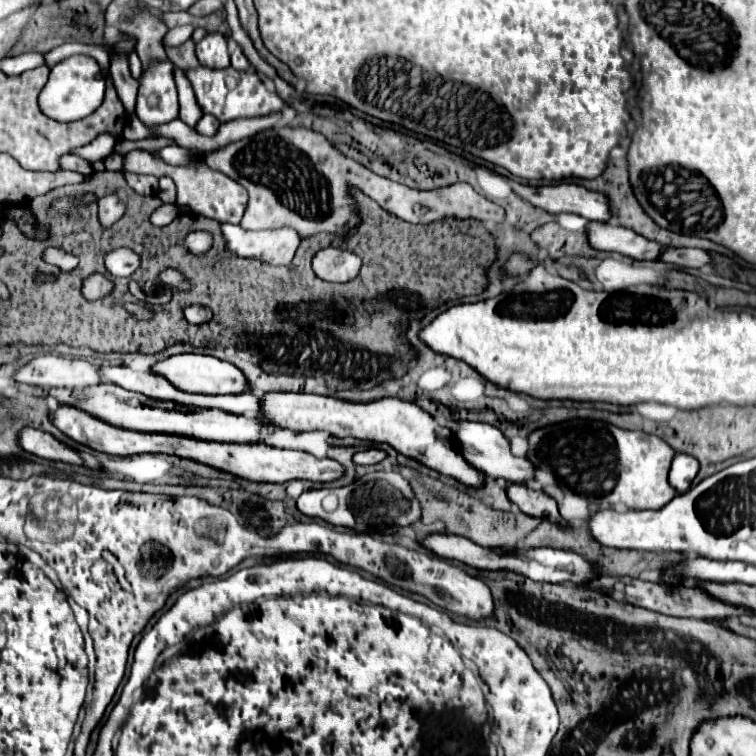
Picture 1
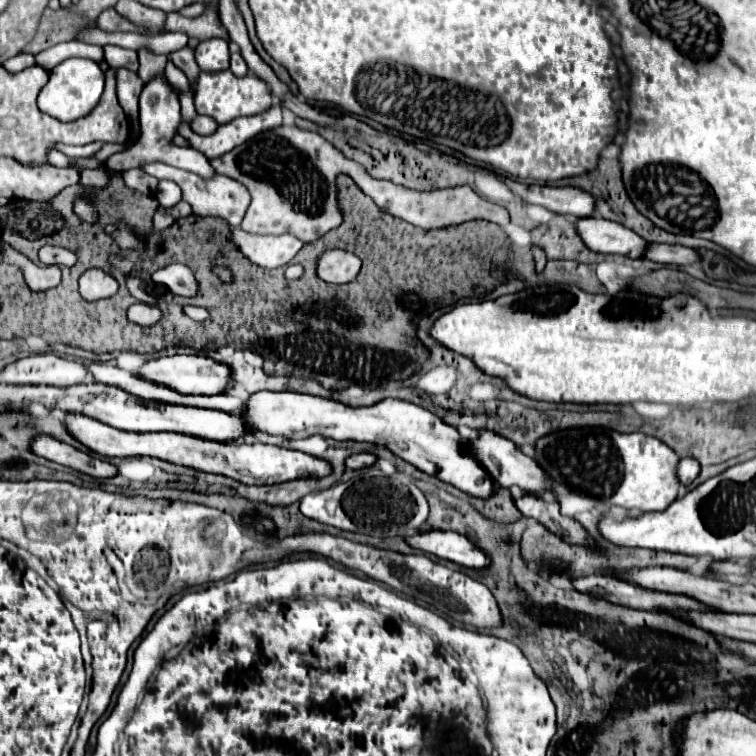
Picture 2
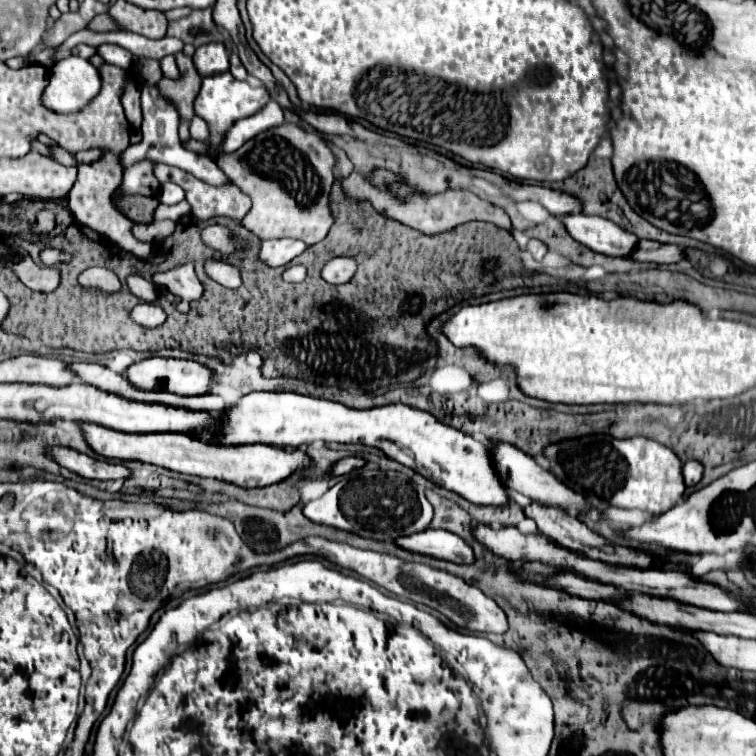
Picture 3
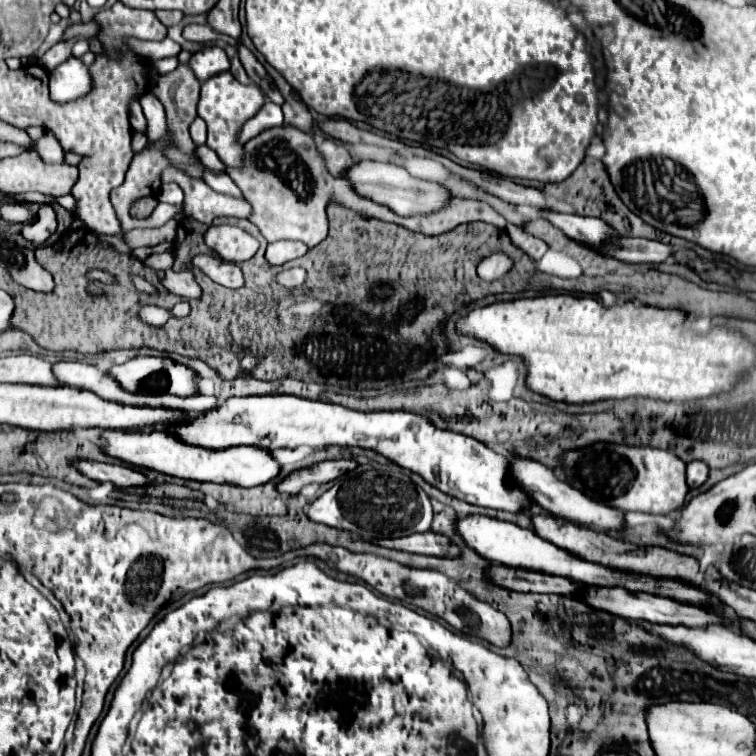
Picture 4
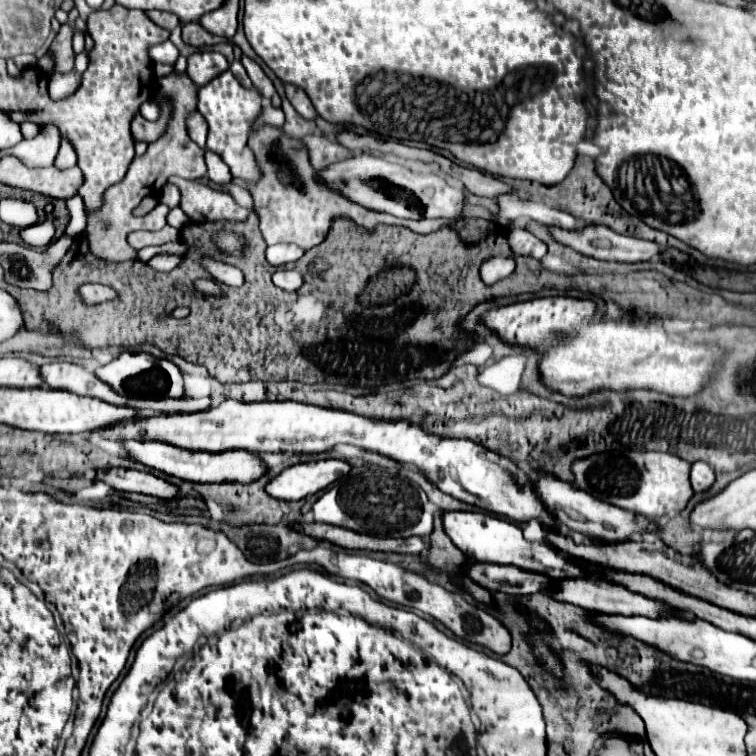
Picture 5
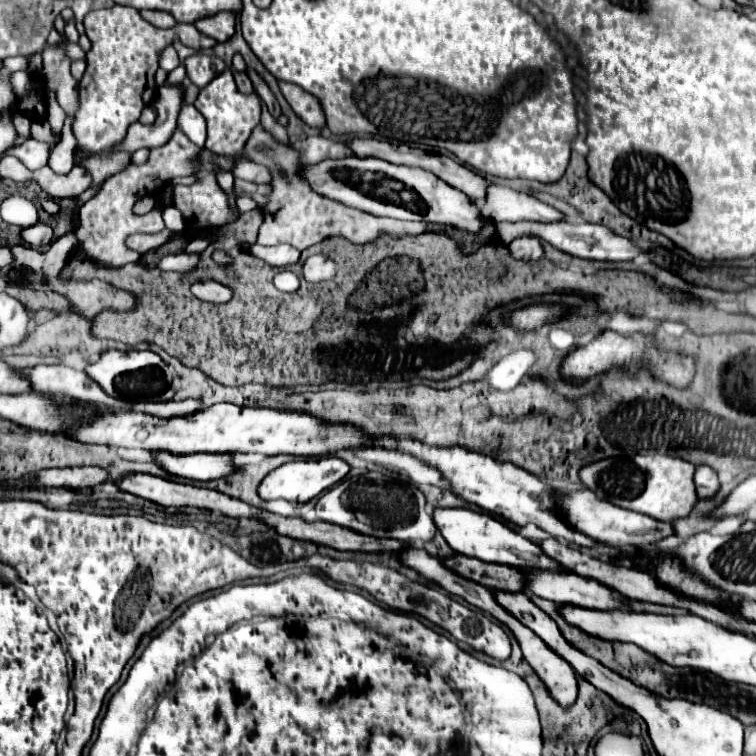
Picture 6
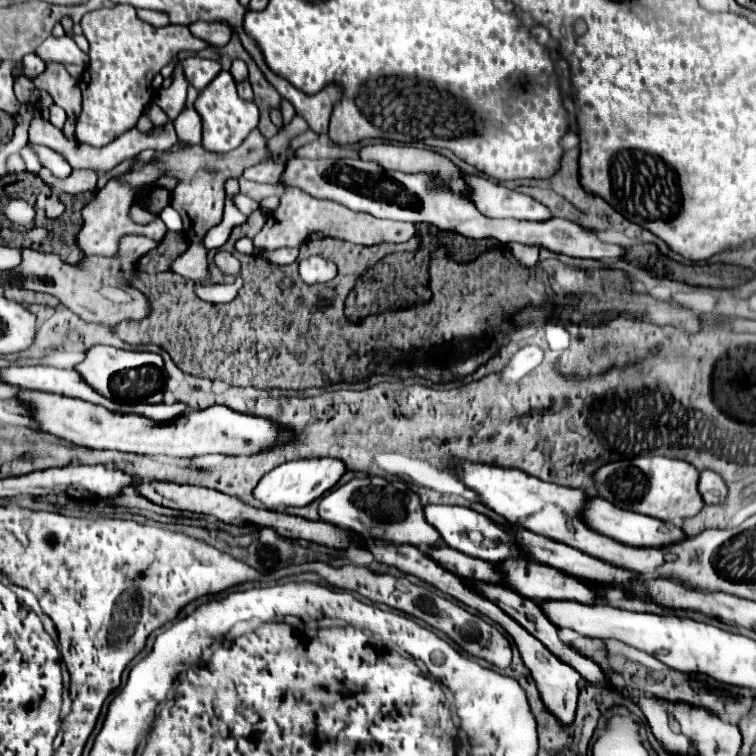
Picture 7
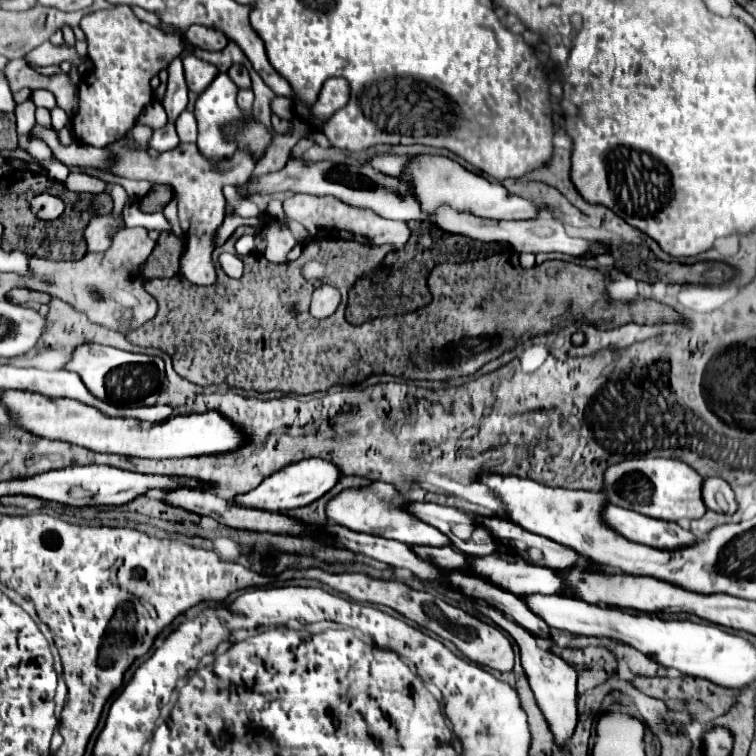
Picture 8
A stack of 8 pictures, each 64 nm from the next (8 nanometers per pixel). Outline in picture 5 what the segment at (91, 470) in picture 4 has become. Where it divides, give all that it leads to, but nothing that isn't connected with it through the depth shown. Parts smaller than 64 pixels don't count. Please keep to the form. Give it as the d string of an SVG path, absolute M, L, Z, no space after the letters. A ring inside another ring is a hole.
M118 468L118 470L108 470L104 474L96 474L96 478L120 492L138 492L160 500L174 500L182 496L182 490L178 486L154 476L152 472Z

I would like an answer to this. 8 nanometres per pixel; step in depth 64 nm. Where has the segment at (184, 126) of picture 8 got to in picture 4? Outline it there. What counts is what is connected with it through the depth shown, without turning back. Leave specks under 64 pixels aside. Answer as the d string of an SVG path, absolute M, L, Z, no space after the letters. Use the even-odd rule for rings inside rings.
M200 116L190 124L190 136L198 146L206 142L206 122Z

